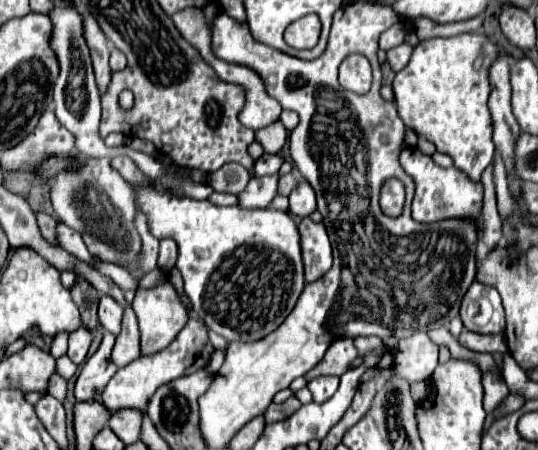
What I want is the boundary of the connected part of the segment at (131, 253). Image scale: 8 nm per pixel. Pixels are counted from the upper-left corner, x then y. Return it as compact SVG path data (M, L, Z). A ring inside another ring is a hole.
M107 158L87 160L81 170L59 174L49 186L55 214L63 224L81 232L91 254L115 264L125 262L127 266L137 260L141 240L133 226L133 218L137 214L135 196L131 184L109 166Z

